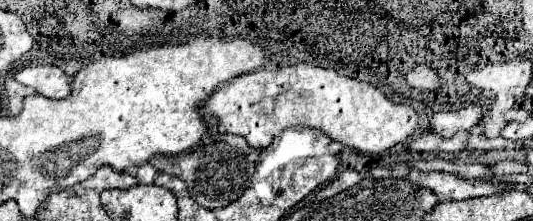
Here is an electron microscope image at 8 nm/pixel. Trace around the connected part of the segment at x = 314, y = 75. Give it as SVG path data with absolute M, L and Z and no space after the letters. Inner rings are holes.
M306 63L290 65L290 67L278 67L278 69L258 69L252 73L244 73L218 89L204 105L206 113L220 119L220 127L226 133L242 135L252 147L268 147L278 133L282 133L288 127L314 127L330 135L334 141L340 141L348 147L354 147L362 153L378 155L386 149L392 149L398 143L404 143L416 129L418 129L418 113L406 105L406 103L394 103L390 101L380 89L376 89L372 83L358 81L352 77L342 77L334 69L324 67L312 67Z

